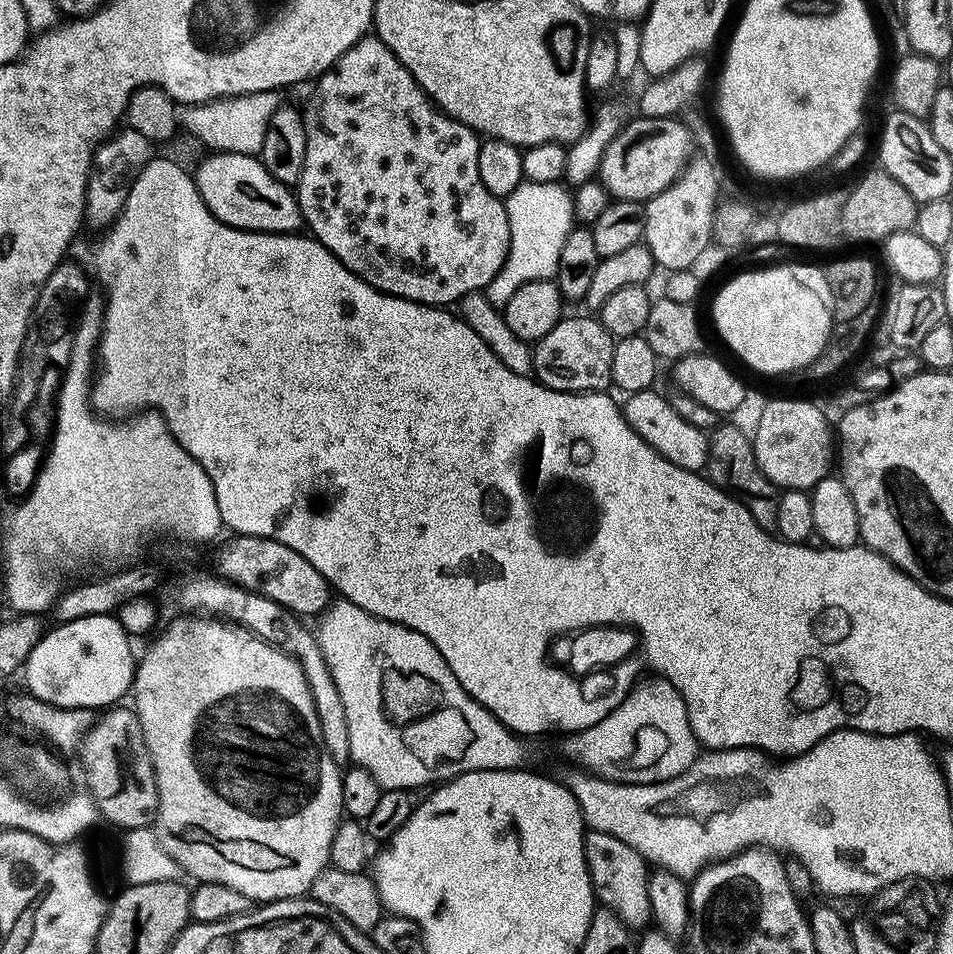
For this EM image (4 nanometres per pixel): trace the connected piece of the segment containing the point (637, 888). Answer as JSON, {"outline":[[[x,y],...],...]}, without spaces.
{"outline":[[[594,830],[585,833],[584,857],[587,860],[592,889],[597,901],[618,914],[622,922],[632,931],[645,929],[652,919],[647,886],[650,870],[647,861],[628,843],[619,841],[613,835]]]}

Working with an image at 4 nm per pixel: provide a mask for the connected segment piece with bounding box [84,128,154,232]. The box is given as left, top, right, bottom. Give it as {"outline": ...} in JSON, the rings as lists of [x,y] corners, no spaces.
{"outline":[[[121,129],[103,144],[97,145],[88,172],[87,198],[85,200],[85,227],[94,232],[105,231],[115,223],[116,218],[128,200],[129,190],[140,170],[153,159],[153,143],[137,131]]]}

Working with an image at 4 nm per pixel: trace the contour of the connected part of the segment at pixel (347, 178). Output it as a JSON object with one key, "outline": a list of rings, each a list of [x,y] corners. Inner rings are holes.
{"outline":[[[375,34],[361,36],[357,44],[350,46],[350,50],[339,56],[331,68],[319,77],[318,83],[320,89],[316,92],[316,113],[310,116],[308,124],[306,162],[294,185],[294,195],[300,201],[300,214],[306,228],[308,224],[307,231],[355,274],[380,272],[384,280],[412,280],[412,276],[416,276],[416,280],[486,280],[491,285],[507,260],[511,232],[505,201],[490,194],[490,190],[482,186],[482,177],[478,175],[481,137],[447,112],[440,111],[424,93],[420,83],[406,71],[404,63]]]}

